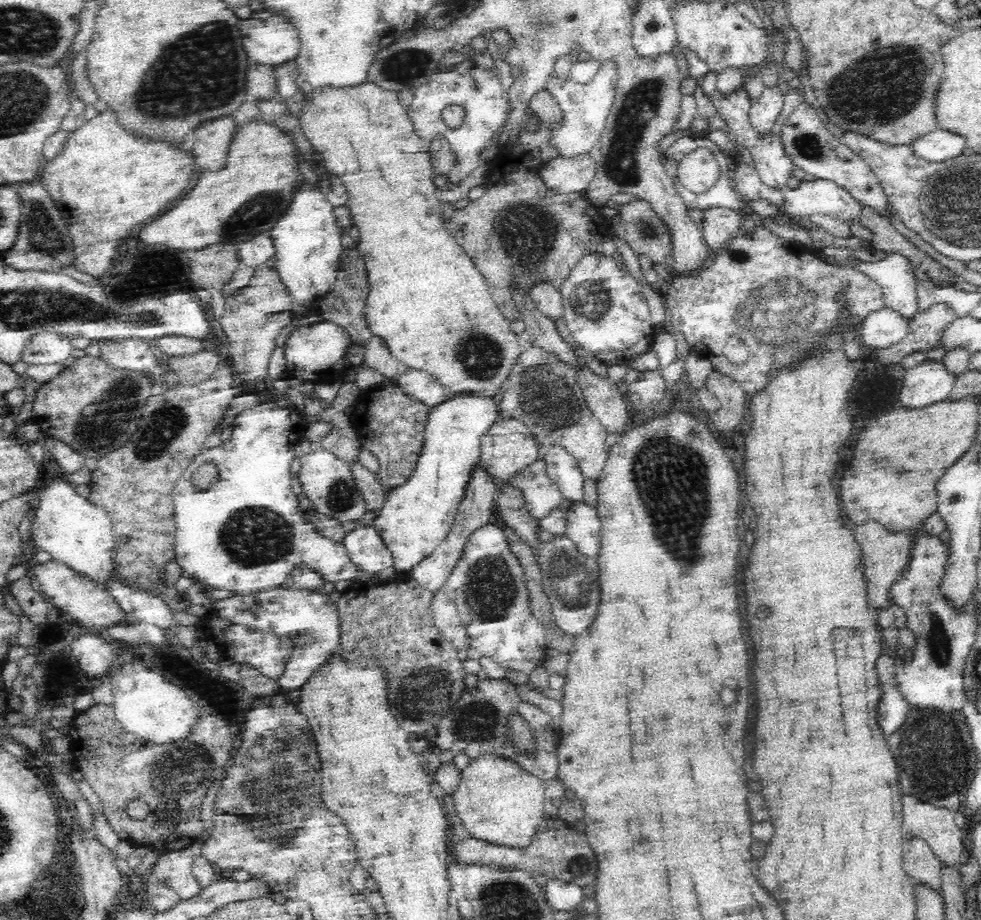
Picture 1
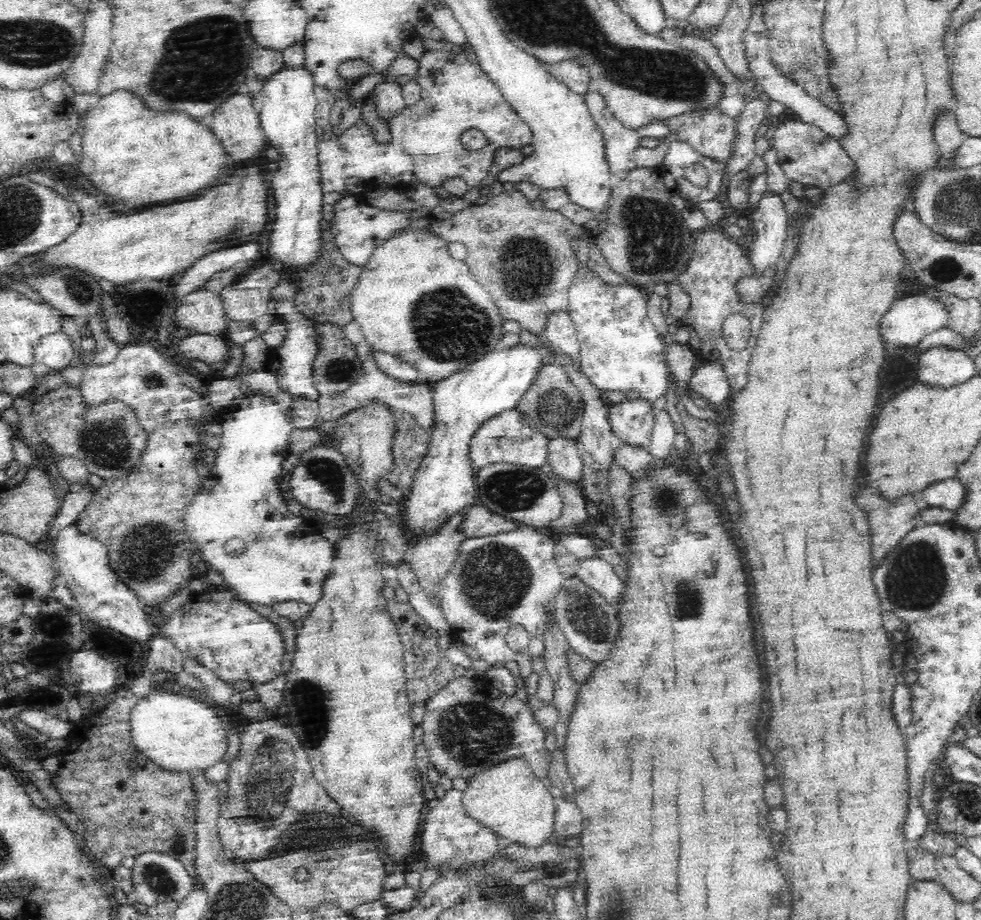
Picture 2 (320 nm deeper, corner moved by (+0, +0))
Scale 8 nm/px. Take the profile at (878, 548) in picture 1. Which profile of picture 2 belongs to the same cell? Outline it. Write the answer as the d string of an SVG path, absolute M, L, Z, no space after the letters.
M864 488L856 498L856 506L860 510L864 510L868 514L868 520L870 520L874 567L879 566L885 560L884 558L892 552L892 548L900 544L914 528L926 525L921 520L921 512L913 496L904 496L904 499L898 500L896 504L884 504L884 500L880 500L880 496L876 496L876 492L868 492L868 488Z

